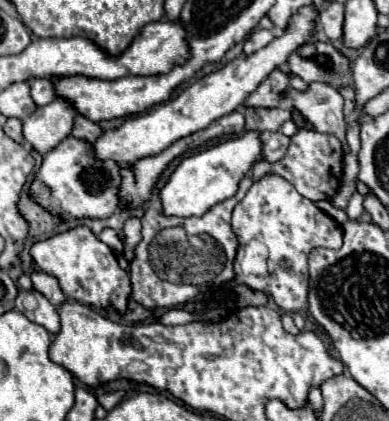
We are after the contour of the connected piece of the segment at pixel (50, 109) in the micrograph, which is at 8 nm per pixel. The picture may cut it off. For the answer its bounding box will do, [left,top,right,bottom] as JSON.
[23,97,75,155]

